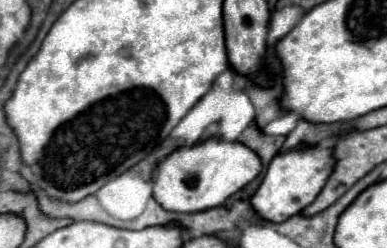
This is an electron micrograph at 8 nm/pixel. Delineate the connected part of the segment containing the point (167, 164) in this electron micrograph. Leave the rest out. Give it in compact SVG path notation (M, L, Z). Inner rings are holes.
M210 137L192 147L180 147L156 163L152 183L154 199L176 213L194 213L222 205L230 195L246 187L262 171L260 157L238 141L222 141Z

